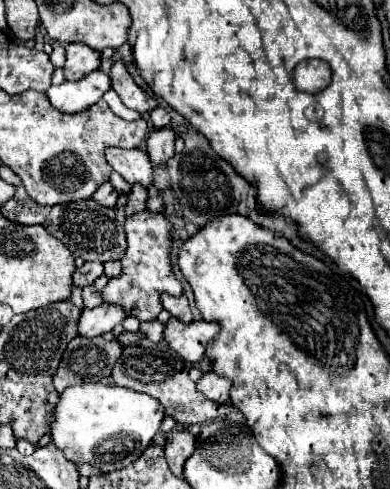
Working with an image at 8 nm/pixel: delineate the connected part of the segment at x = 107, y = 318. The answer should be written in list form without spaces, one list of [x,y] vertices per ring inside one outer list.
[[[102,303],[94,309],[84,309],[80,315],[78,331],[82,337],[96,337],[104,335],[106,331],[112,331],[118,323],[122,323],[126,317],[124,309],[112,303]]]

